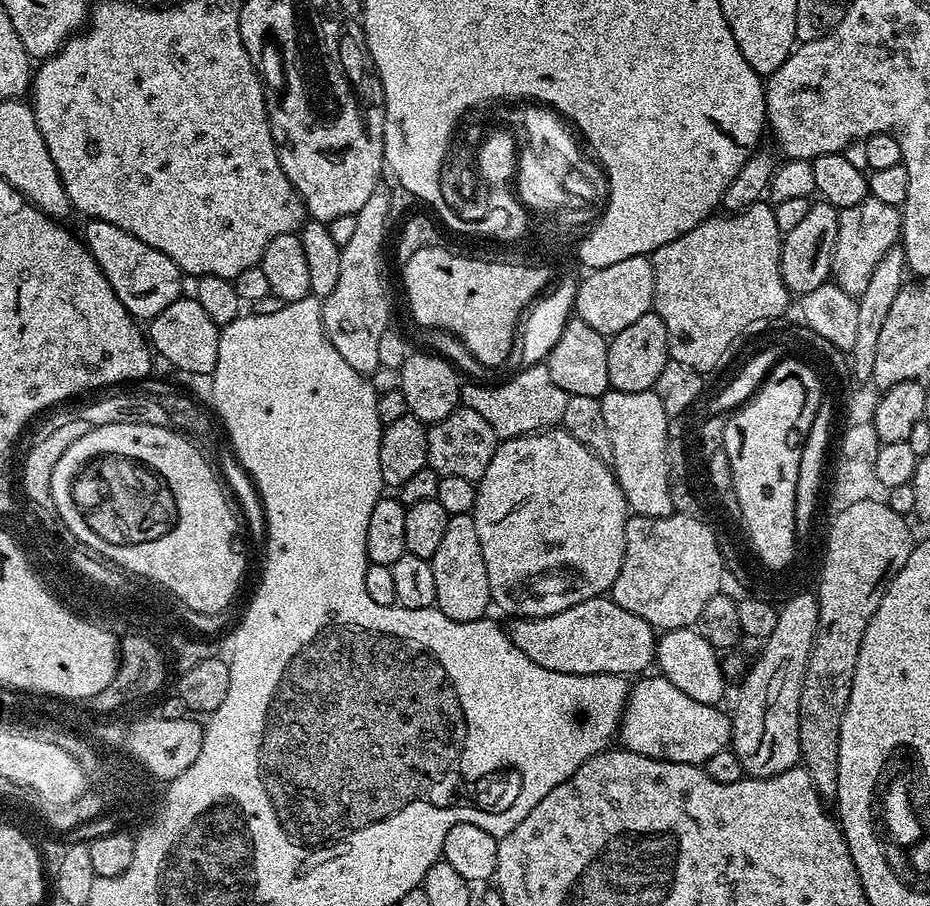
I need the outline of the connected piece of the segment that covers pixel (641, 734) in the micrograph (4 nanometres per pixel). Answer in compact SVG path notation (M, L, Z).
M644 674L631 685L624 712L620 716L618 740L629 752L637 752L655 760L703 766L718 750L729 747L732 722L723 707L694 702L690 694L682 694L674 682L659 674Z

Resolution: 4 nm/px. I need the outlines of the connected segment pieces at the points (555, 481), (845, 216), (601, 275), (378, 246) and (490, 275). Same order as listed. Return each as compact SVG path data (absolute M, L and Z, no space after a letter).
M562 426L545 428L542 432L531 432L529 436L500 440L494 450L494 458L490 458L490 466L486 466L486 474L482 474L482 478L476 484L476 505L473 506L470 515L474 518L474 526L478 526L478 542L482 542L482 558L486 562L486 574L490 578L492 604L504 612L509 612L509 617L531 618L558 614L578 602L603 596L618 578L618 570L622 570L626 522L630 515L626 498L611 467L605 461L599 460L586 446L582 446L582 442L578 442L578 438L571 436Z
M871 194L854 206L839 209L838 238L831 271L834 273L834 283L846 294L858 298L862 290L866 290L866 282L870 282L874 266L882 262L890 249L897 247L900 239L900 213L899 207L879 201Z
M631 256L614 262L614 266L594 269L577 286L575 315L582 322L594 326L605 338L617 336L626 326L638 322L642 314L653 311L654 270L648 256Z
M381 186L370 194L366 206L356 212L358 227L350 242L342 249L342 267L338 273L338 286L334 294L323 297L324 333L330 338L334 350L361 374L372 374L380 368L378 342L382 334L390 331L388 319L392 316L392 300L388 297L388 280L384 277L384 239L390 225L390 198L387 187Z
M446 246L418 250L402 264L402 270L413 318L424 328L455 336L488 370L507 365L510 346L526 309L549 287L547 270L536 264L475 260L459 256Z

